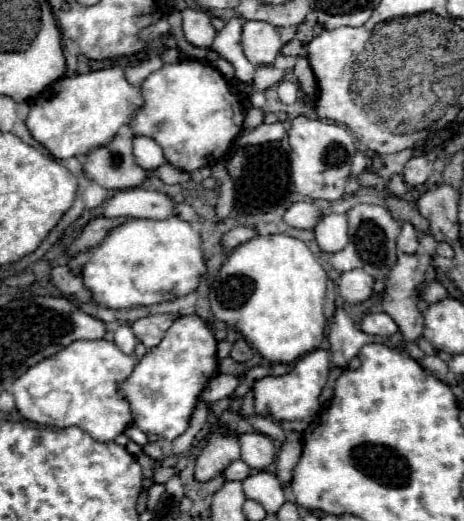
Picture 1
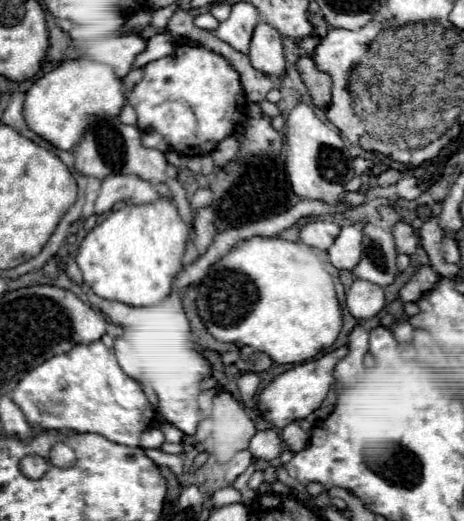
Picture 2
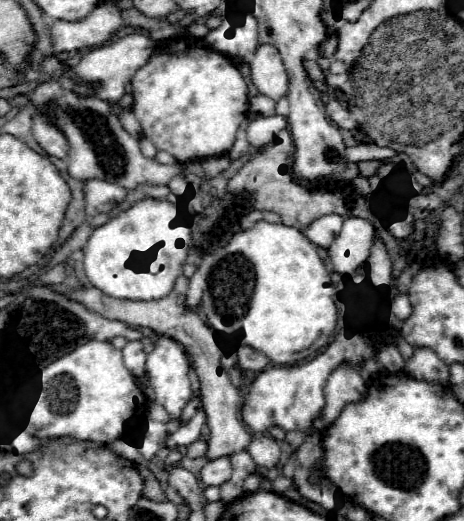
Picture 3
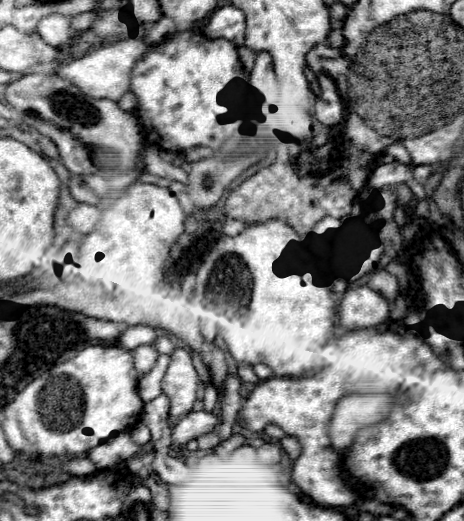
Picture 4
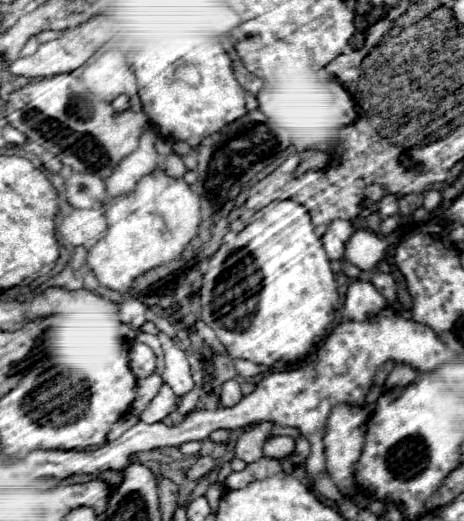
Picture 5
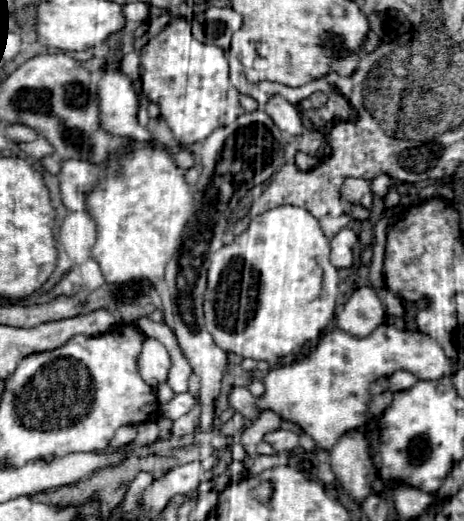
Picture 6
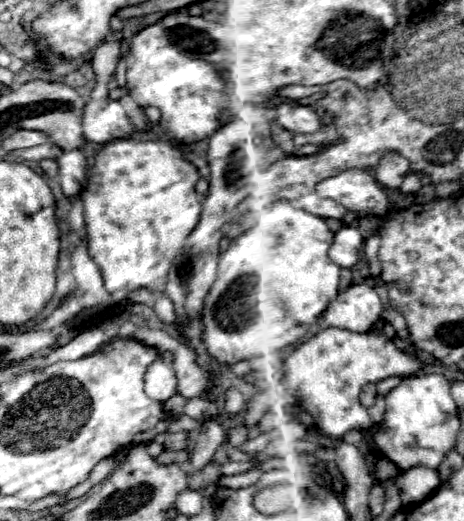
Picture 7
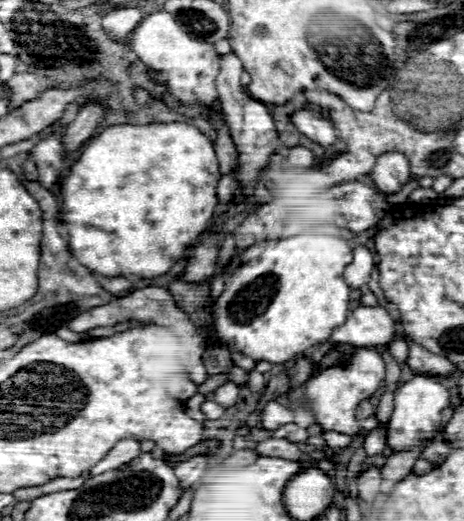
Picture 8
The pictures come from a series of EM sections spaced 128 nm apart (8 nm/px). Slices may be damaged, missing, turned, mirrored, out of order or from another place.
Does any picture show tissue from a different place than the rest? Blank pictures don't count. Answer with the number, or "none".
none

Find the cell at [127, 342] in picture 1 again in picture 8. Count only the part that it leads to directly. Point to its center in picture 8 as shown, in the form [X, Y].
[180, 386]

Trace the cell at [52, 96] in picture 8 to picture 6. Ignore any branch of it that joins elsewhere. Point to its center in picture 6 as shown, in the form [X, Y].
[17, 134]

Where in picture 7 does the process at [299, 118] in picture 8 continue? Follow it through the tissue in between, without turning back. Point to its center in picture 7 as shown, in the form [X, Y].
[299, 120]

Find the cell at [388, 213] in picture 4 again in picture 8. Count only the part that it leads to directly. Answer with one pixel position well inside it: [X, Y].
[392, 172]

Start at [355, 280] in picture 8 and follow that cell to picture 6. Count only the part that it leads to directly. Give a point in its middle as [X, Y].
[342, 246]

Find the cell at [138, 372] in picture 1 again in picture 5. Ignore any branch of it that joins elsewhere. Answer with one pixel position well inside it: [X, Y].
[178, 375]

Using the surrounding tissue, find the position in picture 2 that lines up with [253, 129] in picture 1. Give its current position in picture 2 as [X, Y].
[252, 125]

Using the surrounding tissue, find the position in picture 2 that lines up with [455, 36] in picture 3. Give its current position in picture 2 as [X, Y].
[458, 48]

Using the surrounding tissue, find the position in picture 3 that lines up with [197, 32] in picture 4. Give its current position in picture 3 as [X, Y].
[193, 34]

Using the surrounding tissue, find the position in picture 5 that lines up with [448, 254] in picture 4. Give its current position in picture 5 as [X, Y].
[447, 255]

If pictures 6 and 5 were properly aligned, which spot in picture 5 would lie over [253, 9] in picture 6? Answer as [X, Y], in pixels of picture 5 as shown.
[250, 9]

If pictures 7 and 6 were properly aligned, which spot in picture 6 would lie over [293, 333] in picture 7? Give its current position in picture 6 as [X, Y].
[296, 347]

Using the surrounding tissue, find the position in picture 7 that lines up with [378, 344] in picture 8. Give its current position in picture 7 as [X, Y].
[372, 332]

